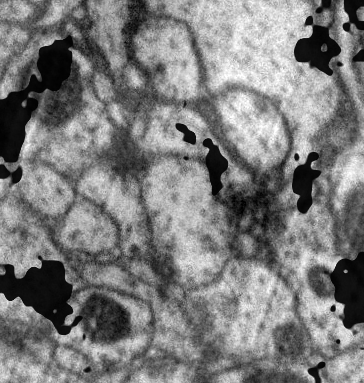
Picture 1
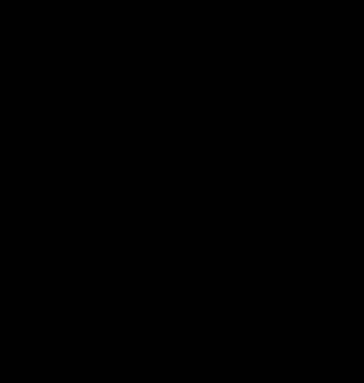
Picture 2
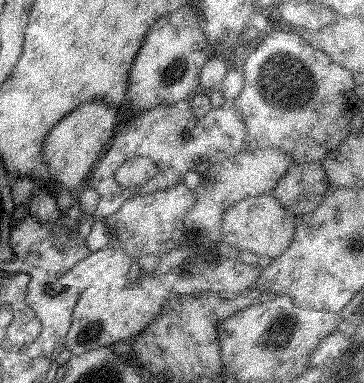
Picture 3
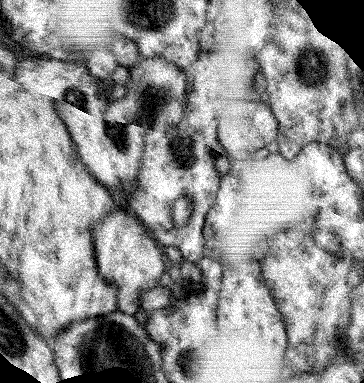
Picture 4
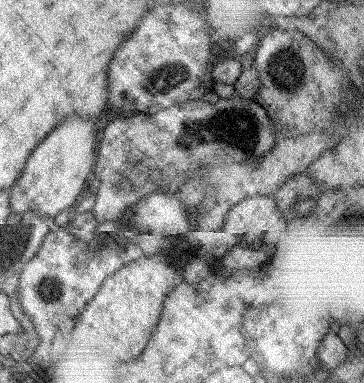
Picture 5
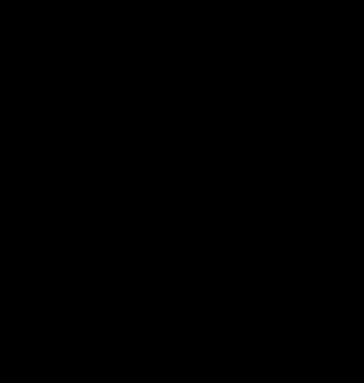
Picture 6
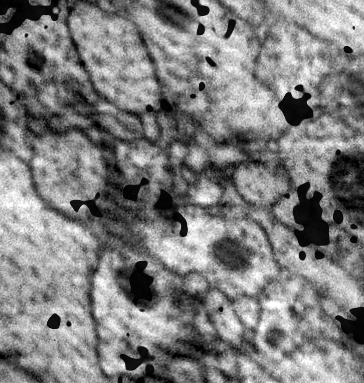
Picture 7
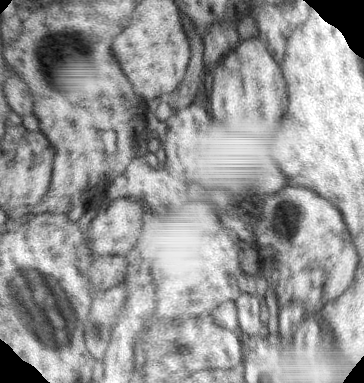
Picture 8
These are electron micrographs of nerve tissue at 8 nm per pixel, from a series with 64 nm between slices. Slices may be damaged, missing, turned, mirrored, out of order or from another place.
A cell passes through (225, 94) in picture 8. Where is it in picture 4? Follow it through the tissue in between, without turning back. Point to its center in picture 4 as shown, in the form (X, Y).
(130, 261)

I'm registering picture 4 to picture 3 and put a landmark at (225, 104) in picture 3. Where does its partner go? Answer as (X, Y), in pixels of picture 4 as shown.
(137, 68)

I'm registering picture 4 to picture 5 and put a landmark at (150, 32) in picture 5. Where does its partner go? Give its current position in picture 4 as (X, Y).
(67, 114)

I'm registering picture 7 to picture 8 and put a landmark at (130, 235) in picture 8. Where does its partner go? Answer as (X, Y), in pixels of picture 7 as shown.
(251, 196)

